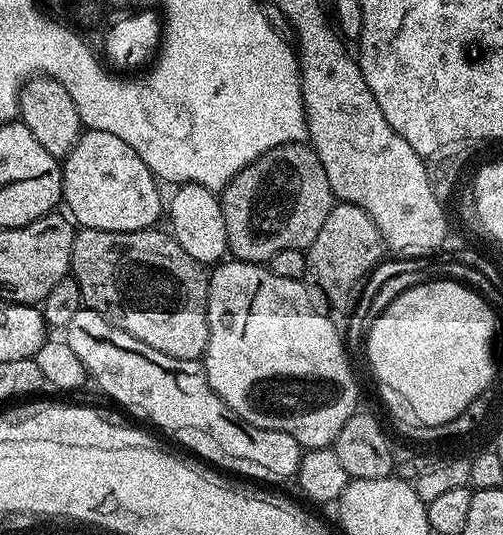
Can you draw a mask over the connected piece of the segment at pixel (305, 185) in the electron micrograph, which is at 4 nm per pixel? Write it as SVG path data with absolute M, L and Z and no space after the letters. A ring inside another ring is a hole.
M309 143L281 144L268 150L260 158L256 158L248 166L244 166L221 189L220 199L224 226L228 234L226 247L229 255L236 260L251 262L268 262L272 254L285 248L309 248L320 234L320 226L324 226L324 218L328 218L330 209L336 203L334 191L330 189L328 174L324 174L324 166L314 153Z

